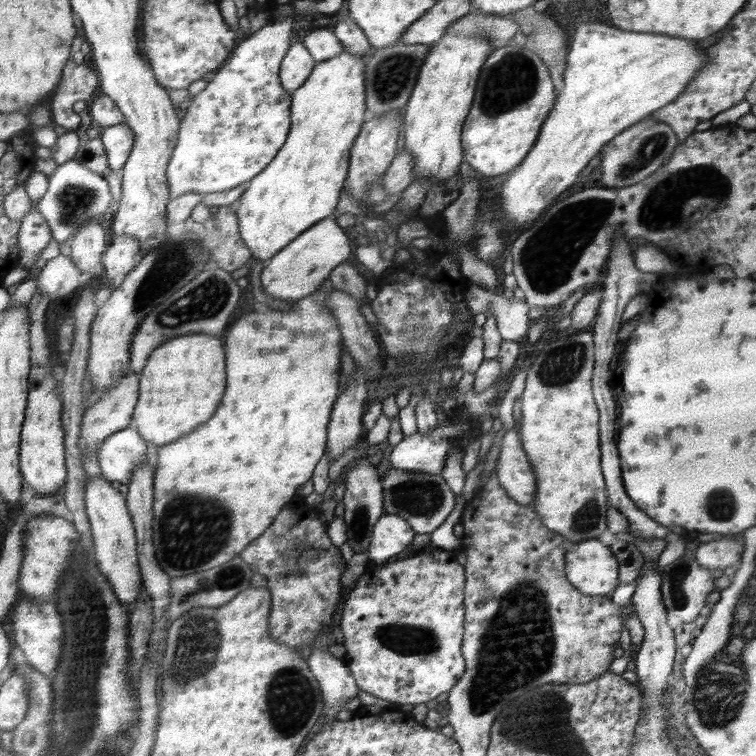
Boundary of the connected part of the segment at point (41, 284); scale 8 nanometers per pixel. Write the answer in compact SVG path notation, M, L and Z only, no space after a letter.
M58 255L37 273L37 289L46 293L51 300L69 296L79 290L84 282L84 275L69 256Z

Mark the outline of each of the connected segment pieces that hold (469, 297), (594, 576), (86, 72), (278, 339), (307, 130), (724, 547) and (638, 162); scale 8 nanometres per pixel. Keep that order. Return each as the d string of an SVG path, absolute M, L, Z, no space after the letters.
M470 284L463 294L467 312L476 315L484 305L496 318L496 326L504 341L520 341L529 328L529 306L515 297L506 299L494 291Z
M599 539L571 543L566 558L568 579L586 596L608 596L618 582L616 556Z
M78 64L70 70L66 78L58 83L51 98L52 125L60 132L74 130L80 126L80 115L72 110L78 100L92 103L98 93L97 72L86 64Z
M326 280L321 289L314 295L298 301L288 301L293 305L293 309L289 312L271 310L268 314L260 314L252 309L249 312L246 311L246 314L242 314L242 318L228 330L228 336L224 340L226 376L228 376L226 378L226 394L220 400L220 406L218 406L214 418L210 418L210 422L206 422L206 426L198 426L198 430L194 430L194 436L186 434L178 440L158 448L158 467L153 482L152 544L156 563L171 579L204 572L204 570L210 570L210 568L240 556L242 550L272 524L276 514L282 510L282 506L294 496L296 488L300 484L304 484L306 480L310 480L314 466L322 458L322 452L324 452L324 446L326 446L326 424L329 424L334 404L337 404L338 396L340 396L336 372L340 368L340 342L342 342L342 338L340 338L340 332L338 332L338 324L334 321L325 304L327 295L332 290L334 290L334 286L329 280Z
M342 50L336 54L330 60L325 62L316 62L316 68L310 74L309 79L302 85L300 89L293 91L293 128L292 132L289 133L288 140L282 145L280 152L277 156L265 166L260 174L257 174L252 180L244 194L240 196L236 203L237 218L240 224L241 237L245 240L246 246L253 252L253 257L258 260L267 261L274 256L277 256L278 252L281 252L289 242L296 240L298 236L312 228L317 222L324 220L330 216L333 216L336 211L336 206L340 200L340 194L345 188L345 182L349 172L349 160L352 156L352 150L354 144L357 142L357 137L360 136L360 126L364 126L364 108L368 104L364 104L364 87L365 86L365 72L367 64L366 58L358 58L357 55L348 54L348 52Z
M730 538L706 542L706 544L697 546L696 562L702 568L724 570L728 566L733 566L742 558L742 550L744 550L744 546L730 540Z
M652 116L629 126L624 132L617 134L602 149L601 168L604 172L604 187L621 189L632 186L658 170L666 158L669 158L678 145L676 133L664 122L654 120Z

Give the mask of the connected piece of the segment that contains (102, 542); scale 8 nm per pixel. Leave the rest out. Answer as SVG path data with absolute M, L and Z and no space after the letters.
M87 475L86 489L84 489L84 502L86 514L90 522L91 537L93 540L93 554L97 560L100 571L106 575L117 593L117 597L129 610L134 608L138 602L138 582L140 582L140 572L138 572L138 558L140 552L136 552L136 538L134 538L134 527L124 496L114 489L111 482L104 477L90 477Z

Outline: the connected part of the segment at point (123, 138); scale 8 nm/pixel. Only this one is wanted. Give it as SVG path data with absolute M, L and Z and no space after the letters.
M125 123L105 127L100 135L100 140L106 151L108 169L118 171L124 168L126 161L129 160L128 154L132 148L132 142L136 135L133 130Z

